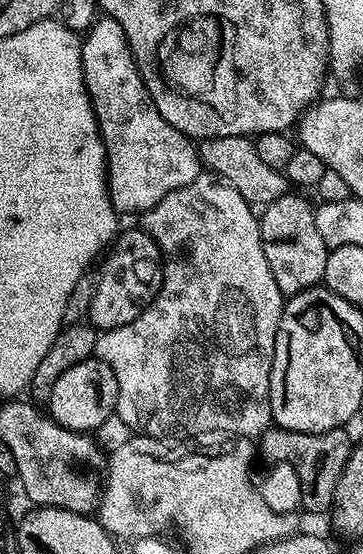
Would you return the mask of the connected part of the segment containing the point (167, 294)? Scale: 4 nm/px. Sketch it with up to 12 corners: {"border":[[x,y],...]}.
{"border":[[212,173],[143,212],[164,281],[96,336],[133,433],[263,436],[286,296]]}

